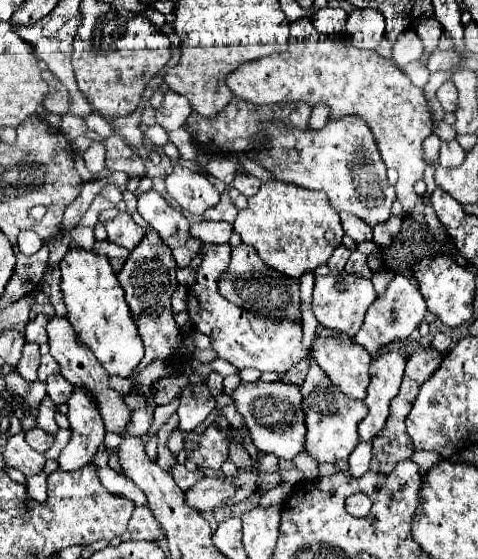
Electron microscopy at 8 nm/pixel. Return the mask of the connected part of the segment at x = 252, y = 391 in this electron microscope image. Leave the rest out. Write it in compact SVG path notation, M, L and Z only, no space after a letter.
M241 381L237 389L231 393L237 411L243 415L245 425L253 437L253 445L261 453L273 453L281 459L293 459L297 453L303 451L305 439L305 423L303 423L303 409L301 409L301 395L299 385L285 385L279 381L273 383L245 383Z

